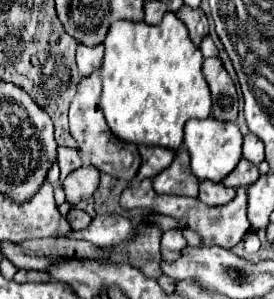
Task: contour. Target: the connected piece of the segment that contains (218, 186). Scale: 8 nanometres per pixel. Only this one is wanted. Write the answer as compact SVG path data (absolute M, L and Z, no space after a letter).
M200 182L200 194L198 198L208 206L222 206L228 204L234 198L236 190L226 188L222 182Z

